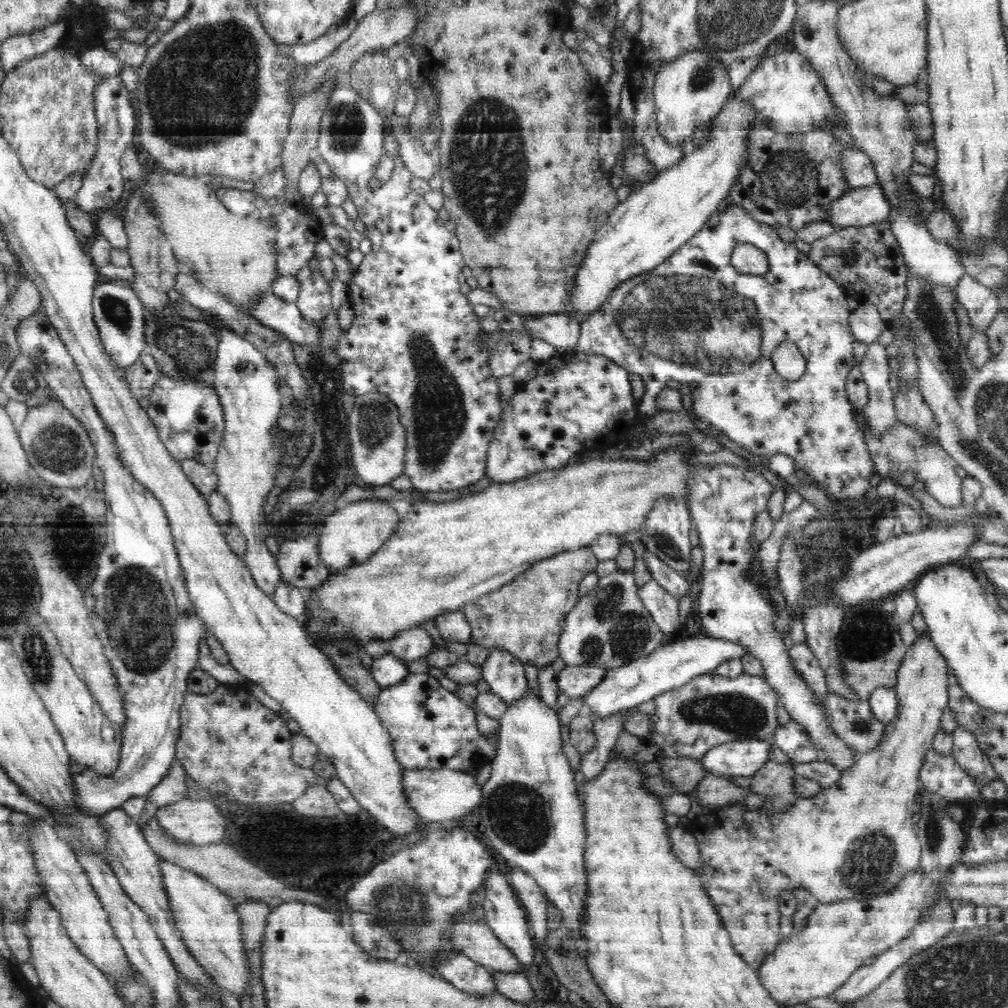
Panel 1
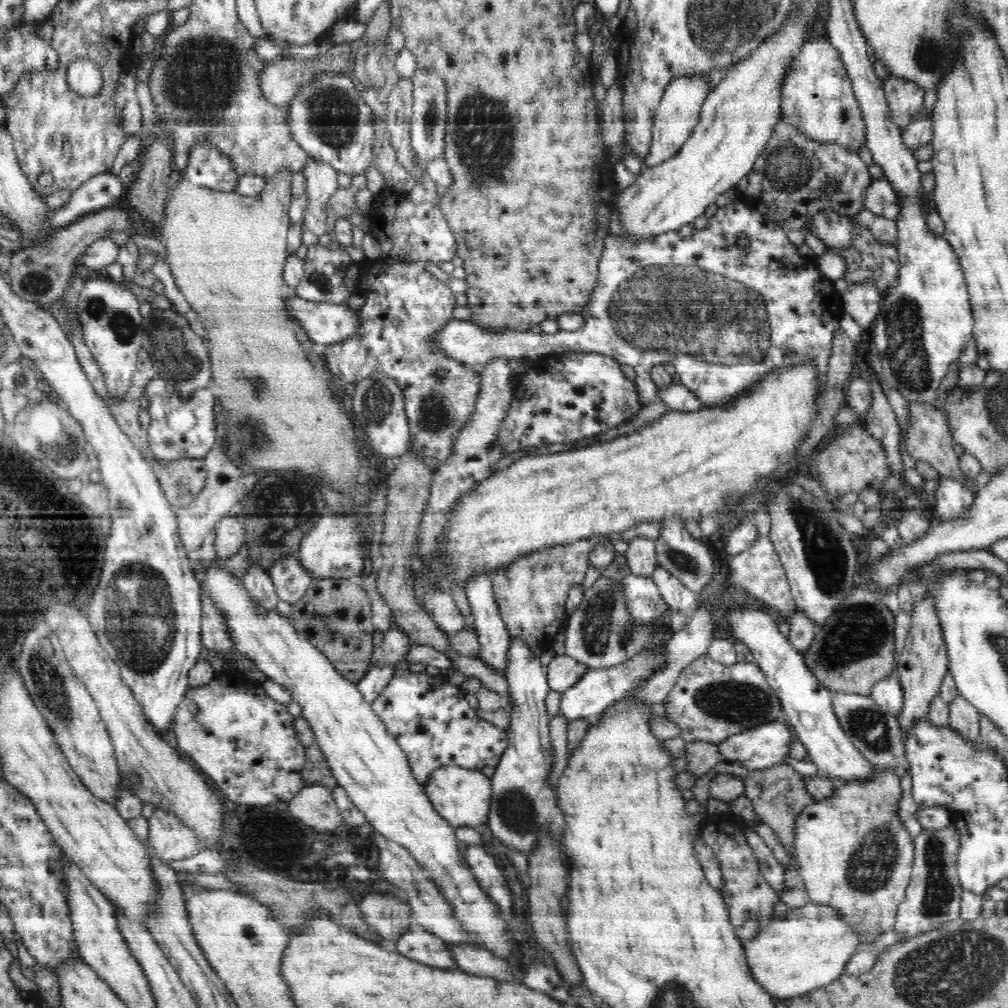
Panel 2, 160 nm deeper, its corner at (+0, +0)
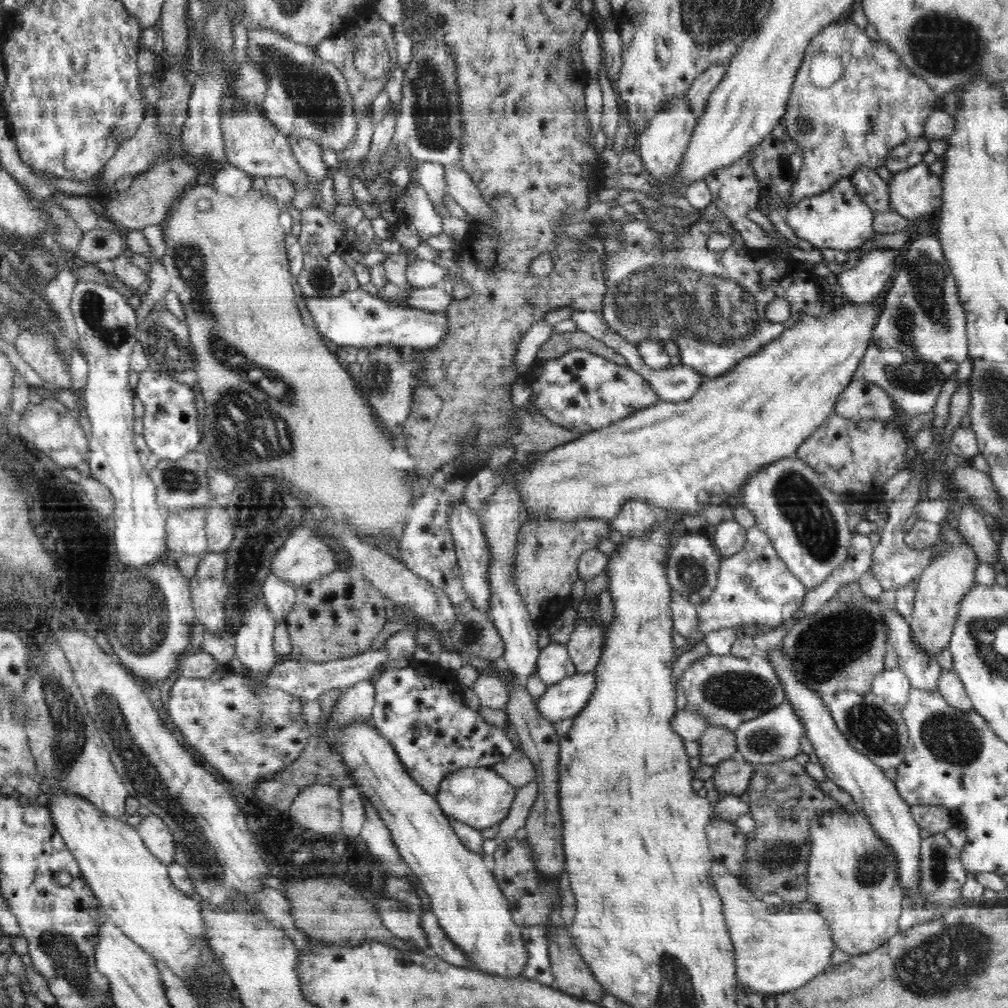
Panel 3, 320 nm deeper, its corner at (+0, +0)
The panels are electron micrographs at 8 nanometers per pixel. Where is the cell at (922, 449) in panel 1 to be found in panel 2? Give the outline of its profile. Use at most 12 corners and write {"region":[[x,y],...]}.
{"region":[[940,475],[933,511],[956,520],[975,496],[957,480]]}

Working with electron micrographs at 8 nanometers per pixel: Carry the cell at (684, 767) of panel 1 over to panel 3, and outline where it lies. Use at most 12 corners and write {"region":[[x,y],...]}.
{"region":[[709,726],[697,742],[702,765],[716,767],[738,751],[736,733]]}

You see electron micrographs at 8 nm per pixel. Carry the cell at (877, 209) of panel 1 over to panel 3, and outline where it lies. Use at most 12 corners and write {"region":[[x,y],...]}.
{"region":[[922,162],[889,181],[893,211],[914,226],[942,207],[943,181]]}

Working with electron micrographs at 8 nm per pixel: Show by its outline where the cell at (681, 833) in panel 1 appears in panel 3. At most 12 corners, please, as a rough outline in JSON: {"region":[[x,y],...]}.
{"region":[[720,861],[740,984],[800,988],[836,946],[821,914],[770,912]]}

